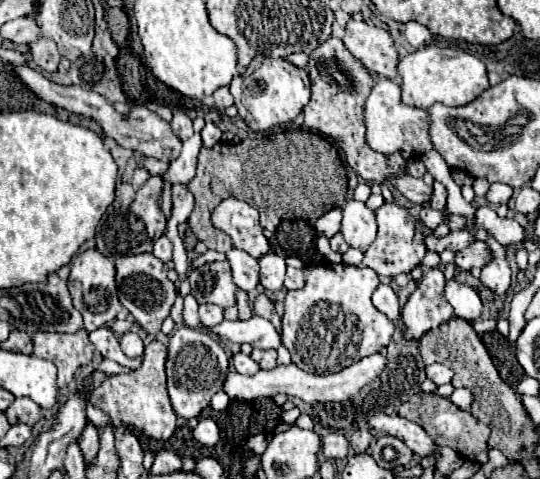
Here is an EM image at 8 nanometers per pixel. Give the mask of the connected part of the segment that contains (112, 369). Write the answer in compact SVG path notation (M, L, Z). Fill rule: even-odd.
M104 359L96 369L97 372L102 372L107 375L129 372L129 370L129 368L108 359Z

